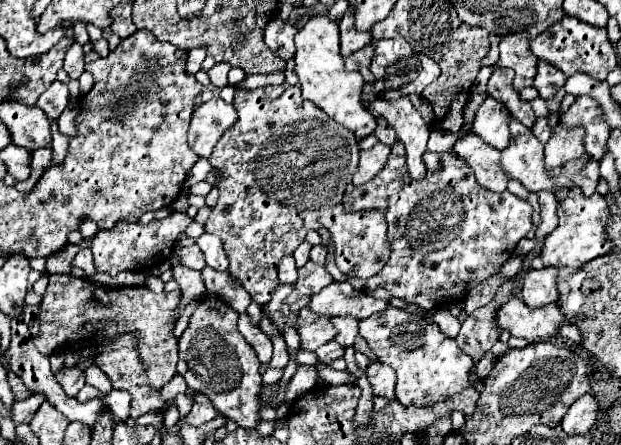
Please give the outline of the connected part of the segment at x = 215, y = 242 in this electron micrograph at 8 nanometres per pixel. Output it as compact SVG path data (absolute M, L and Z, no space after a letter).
M202 233L196 239L196 245L202 249L208 267L212 267L216 271L226 271L228 269L228 257L226 257L226 253L222 249L222 243L220 243L220 239L216 235Z

